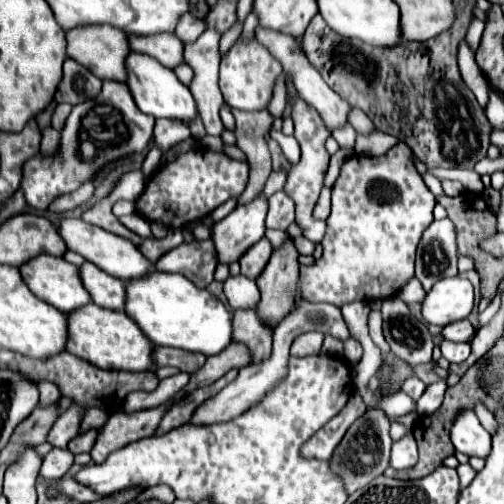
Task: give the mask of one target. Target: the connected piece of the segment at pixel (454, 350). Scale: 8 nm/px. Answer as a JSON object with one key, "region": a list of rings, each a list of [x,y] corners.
{"region":[[[443,341],[441,353],[449,363],[461,363],[469,357],[469,343],[453,343],[453,341]]]}

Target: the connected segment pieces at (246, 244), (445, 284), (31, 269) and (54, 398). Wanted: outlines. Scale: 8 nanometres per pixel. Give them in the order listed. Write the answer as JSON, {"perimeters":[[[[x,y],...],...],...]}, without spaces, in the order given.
{"perimeters":[[[[261,191],[253,201],[237,205],[225,219],[213,225],[213,243],[219,263],[237,261],[265,233],[267,197]]],[[[465,277],[441,279],[423,301],[423,317],[433,325],[449,325],[467,319],[473,311],[473,285]]],[[[39,255],[31,261],[27,261],[23,267],[19,267],[27,287],[45,303],[51,303],[53,307],[57,307],[59,311],[63,311],[65,315],[69,315],[71,311],[77,311],[79,307],[85,307],[91,303],[91,295],[87,293],[87,289],[81,283],[81,273],[79,267],[67,263],[61,257],[53,257],[53,255]]],[[[41,381],[37,383],[37,389],[39,389],[39,405],[41,407],[49,407],[49,405],[55,405],[61,397],[59,393],[59,387],[49,383],[49,381]]]]}

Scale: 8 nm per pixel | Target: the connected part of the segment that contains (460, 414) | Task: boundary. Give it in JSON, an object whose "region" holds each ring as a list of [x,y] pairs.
{"region":[[[471,407],[457,411],[451,425],[451,441],[457,451],[469,457],[487,457],[491,451],[491,435],[483,429]]]}

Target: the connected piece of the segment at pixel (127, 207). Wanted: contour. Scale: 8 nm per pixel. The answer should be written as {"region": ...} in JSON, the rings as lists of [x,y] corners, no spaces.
{"region":[[[117,201],[115,205],[113,205],[113,213],[117,215],[117,217],[123,217],[123,215],[131,215],[131,213],[135,213],[135,201]]]}

